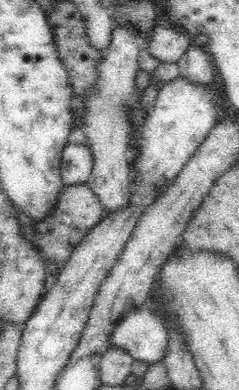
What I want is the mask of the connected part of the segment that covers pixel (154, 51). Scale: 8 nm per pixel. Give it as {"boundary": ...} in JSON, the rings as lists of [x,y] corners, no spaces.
{"boundary":[[[156,26],[146,38],[145,47],[149,54],[160,63],[178,63],[190,46],[190,36],[180,34],[176,28],[170,26]]]}

